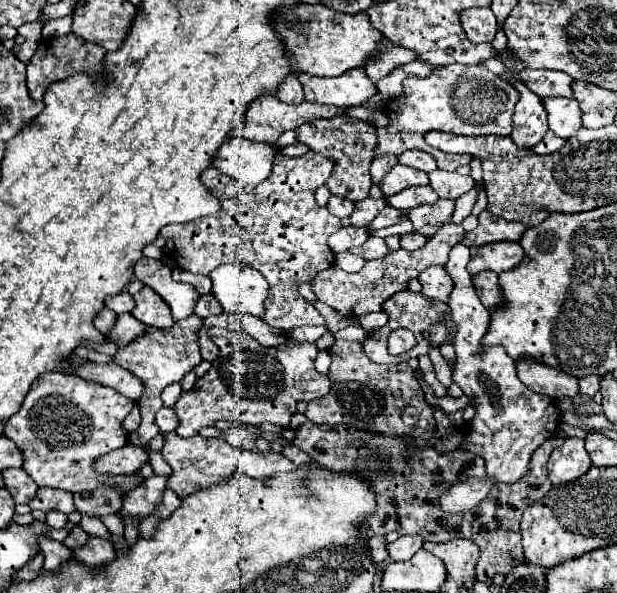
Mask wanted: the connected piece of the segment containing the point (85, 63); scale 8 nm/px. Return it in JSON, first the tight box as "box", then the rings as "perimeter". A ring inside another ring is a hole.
{"box":[28,33,106,101],"perimeter":[[[68,33],[68,35],[62,35],[62,37],[56,37],[56,39],[42,39],[36,53],[32,55],[32,59],[28,61],[28,91],[30,91],[30,97],[34,101],[40,101],[46,93],[46,89],[54,83],[54,81],[62,81],[70,75],[76,75],[76,73],[84,73],[84,75],[100,75],[102,73],[102,63],[104,63],[104,55],[106,55],[106,49],[104,47],[98,47],[96,43],[90,43],[90,41],[84,41],[82,37],[74,35],[74,33]]]}

